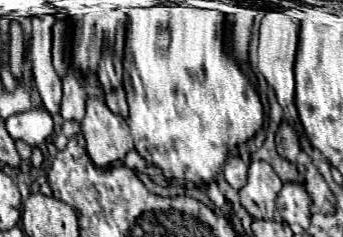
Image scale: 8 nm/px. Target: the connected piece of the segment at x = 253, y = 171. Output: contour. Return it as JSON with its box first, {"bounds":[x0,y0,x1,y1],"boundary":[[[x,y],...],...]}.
{"bounds":[239,160,283,220],"boundary":[[[255,160],[255,162],[249,164],[247,182],[239,190],[241,206],[253,218],[273,220],[275,198],[277,198],[281,186],[283,186],[283,182],[273,172],[273,168],[269,168],[269,164],[265,164],[261,160]]]}

